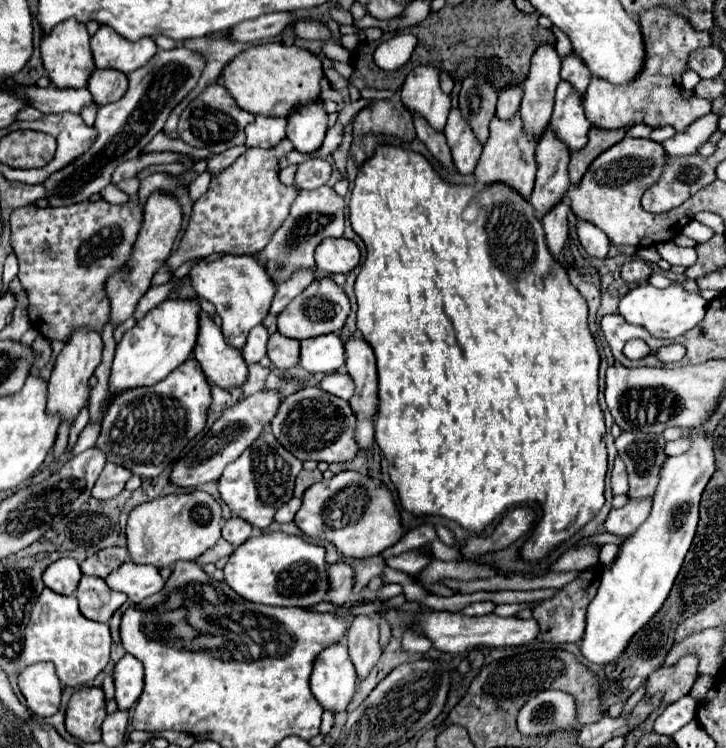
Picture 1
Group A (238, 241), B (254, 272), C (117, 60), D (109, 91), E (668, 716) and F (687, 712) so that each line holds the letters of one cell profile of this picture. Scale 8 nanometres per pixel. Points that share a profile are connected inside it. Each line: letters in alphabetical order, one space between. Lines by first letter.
A
B
C
D
E F

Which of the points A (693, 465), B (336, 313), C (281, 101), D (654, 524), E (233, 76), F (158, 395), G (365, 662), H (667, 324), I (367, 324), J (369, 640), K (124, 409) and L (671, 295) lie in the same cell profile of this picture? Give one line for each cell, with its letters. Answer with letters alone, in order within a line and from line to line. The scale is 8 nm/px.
A D
B
C E
F K
G J
H L
I

